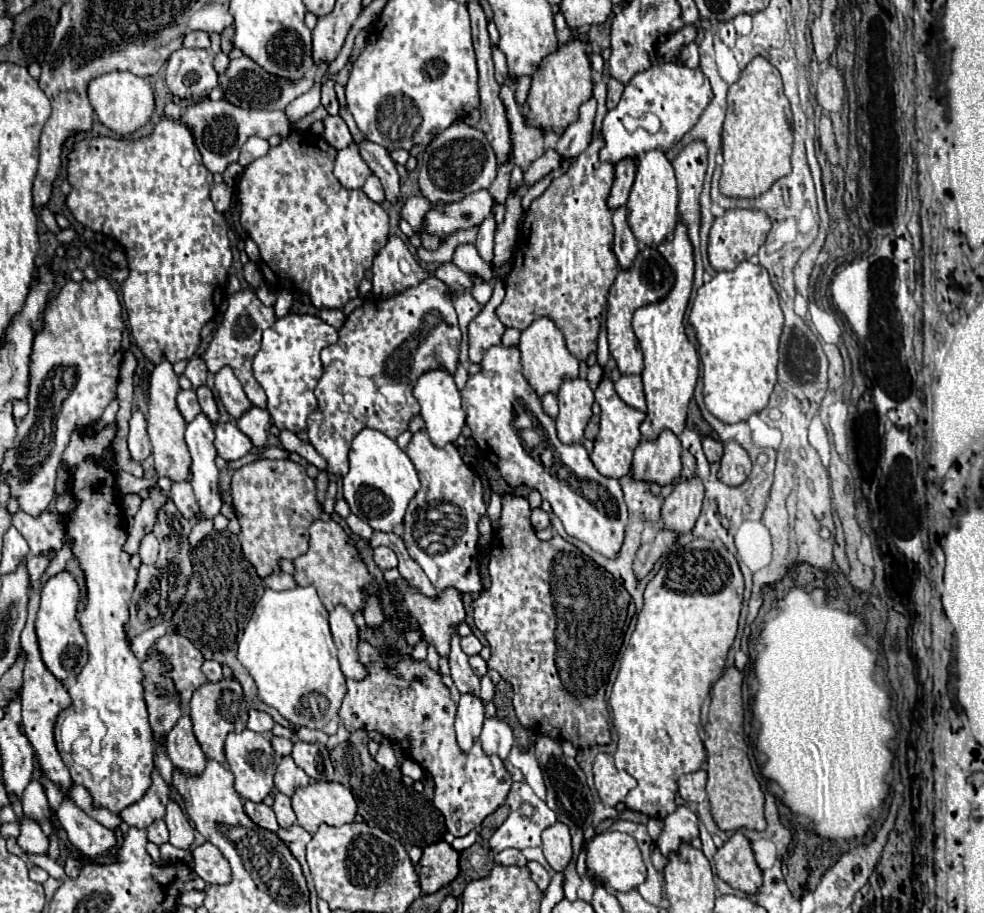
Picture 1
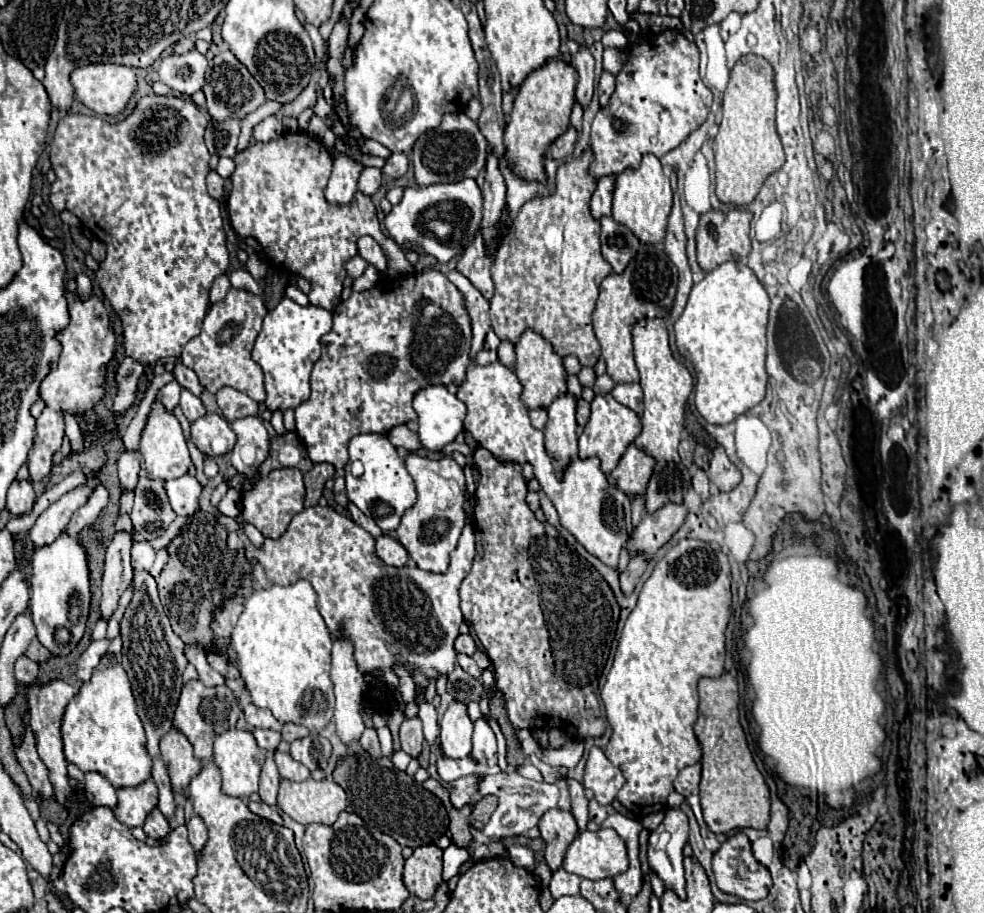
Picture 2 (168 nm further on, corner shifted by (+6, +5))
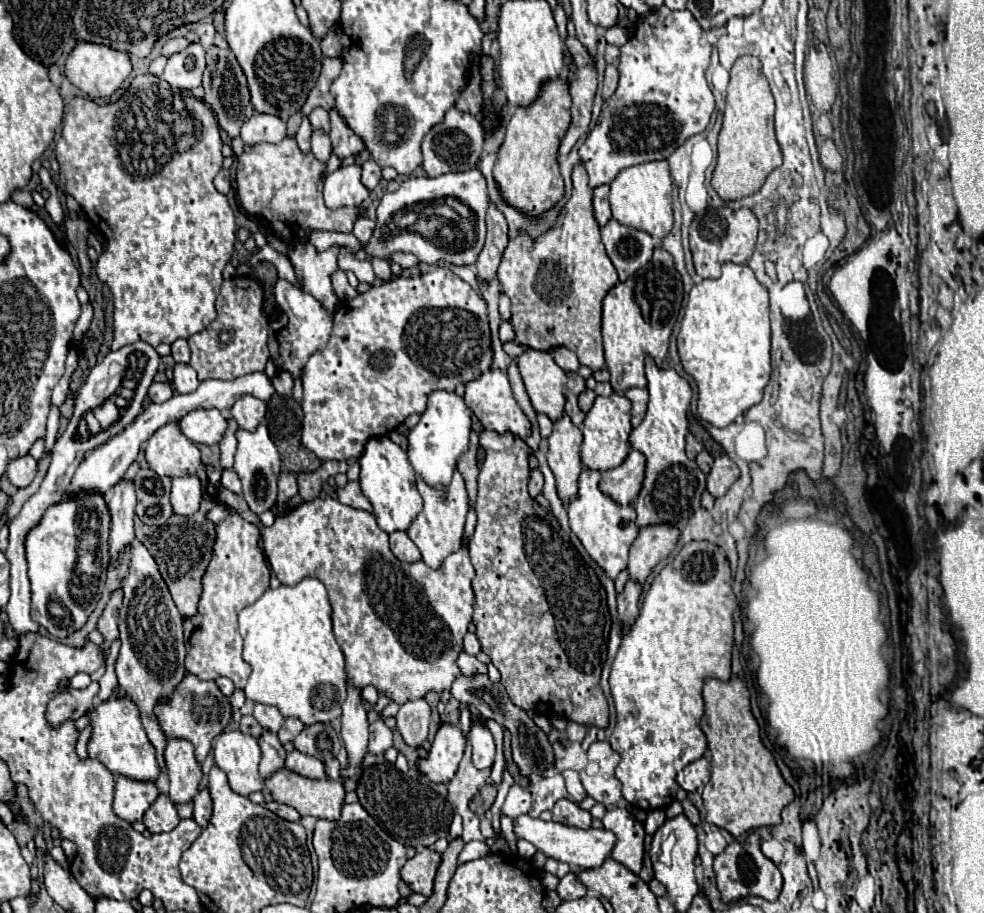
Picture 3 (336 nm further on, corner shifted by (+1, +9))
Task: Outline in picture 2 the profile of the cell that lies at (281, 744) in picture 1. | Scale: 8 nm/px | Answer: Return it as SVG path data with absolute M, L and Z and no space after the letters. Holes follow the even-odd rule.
M254 728L252 736L256 738L256 744L262 750L276 750L280 744L280 732L274 730L262 730L262 728Z

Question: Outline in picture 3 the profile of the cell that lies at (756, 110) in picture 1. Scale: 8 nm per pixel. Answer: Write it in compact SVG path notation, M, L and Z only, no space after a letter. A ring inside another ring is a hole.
M737 58L731 68L731 82L725 102L723 126L719 132L719 156L711 184L723 200L741 200L759 192L765 178L783 164L783 152L775 138L773 126L775 100L765 76L761 74L761 62L757 58Z

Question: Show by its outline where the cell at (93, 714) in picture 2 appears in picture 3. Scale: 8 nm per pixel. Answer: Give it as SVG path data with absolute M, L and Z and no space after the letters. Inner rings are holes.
M127 694L111 696L109 700L91 708L87 716L91 726L87 752L91 758L99 760L113 774L121 774L133 780L157 780L159 764L155 760L155 748L145 734L145 728L139 718L139 708Z

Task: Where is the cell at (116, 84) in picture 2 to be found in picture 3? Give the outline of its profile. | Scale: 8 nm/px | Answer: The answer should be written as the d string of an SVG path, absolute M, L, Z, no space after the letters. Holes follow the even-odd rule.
M77 44L65 64L67 80L75 84L81 92L85 92L89 98L109 98L123 86L131 70L133 68L127 52L115 52L111 48L103 48L101 44Z

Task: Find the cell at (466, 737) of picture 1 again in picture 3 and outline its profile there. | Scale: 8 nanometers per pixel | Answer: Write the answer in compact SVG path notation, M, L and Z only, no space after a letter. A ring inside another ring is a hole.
M467 710L461 712L459 720L455 724L443 724L431 744L429 758L419 760L419 770L431 780L431 782L443 782L447 784L453 774L457 772L457 766L463 758L467 736L471 730L471 714Z

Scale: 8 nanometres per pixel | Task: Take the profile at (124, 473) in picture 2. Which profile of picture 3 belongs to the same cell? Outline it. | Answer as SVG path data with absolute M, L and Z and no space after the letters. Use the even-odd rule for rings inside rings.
M121 480L111 488L107 498L107 508L111 514L111 536L109 536L109 552L111 560L117 562L119 552L133 542L133 516L135 516L135 482L133 480Z

